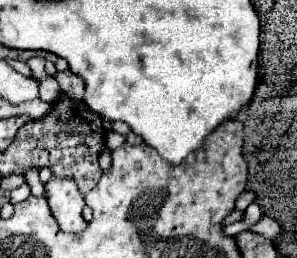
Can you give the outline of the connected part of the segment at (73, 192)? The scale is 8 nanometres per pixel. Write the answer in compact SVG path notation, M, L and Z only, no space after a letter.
M51 178L45 186L47 202L59 228L63 232L83 232L87 228L87 222L81 214L85 200L83 194L77 190L77 184L69 178Z

